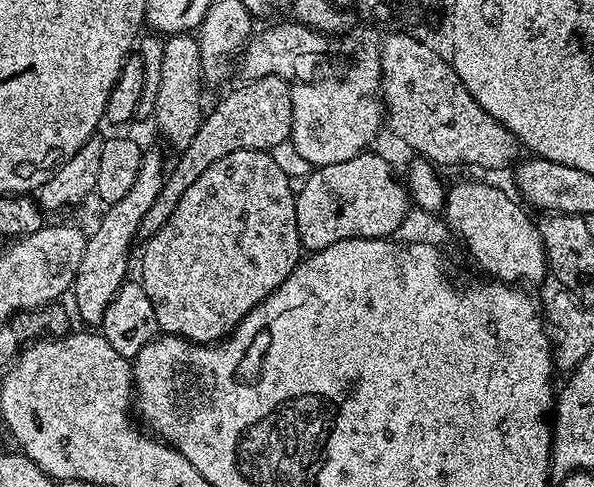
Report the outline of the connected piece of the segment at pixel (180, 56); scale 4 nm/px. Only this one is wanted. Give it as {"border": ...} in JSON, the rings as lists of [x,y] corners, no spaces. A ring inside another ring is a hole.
{"border":[[[172,34],[165,39],[164,60],[160,64],[160,92],[156,92],[156,104],[152,115],[153,121],[158,121],[158,130],[166,137],[166,142],[170,146],[175,146],[175,151],[181,152],[192,144],[192,136],[200,128],[204,117],[202,110],[202,53],[198,47],[197,37],[190,34]]]}

